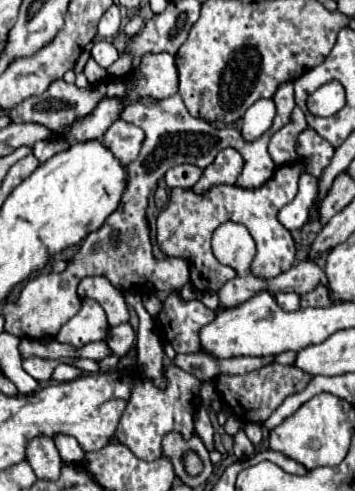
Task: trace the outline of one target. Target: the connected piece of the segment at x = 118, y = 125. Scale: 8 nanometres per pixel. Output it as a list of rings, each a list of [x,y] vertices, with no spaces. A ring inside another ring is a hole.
[[[116,120],[102,136],[102,142],[114,152],[116,158],[120,158],[122,164],[130,164],[140,154],[144,132],[134,124]]]

